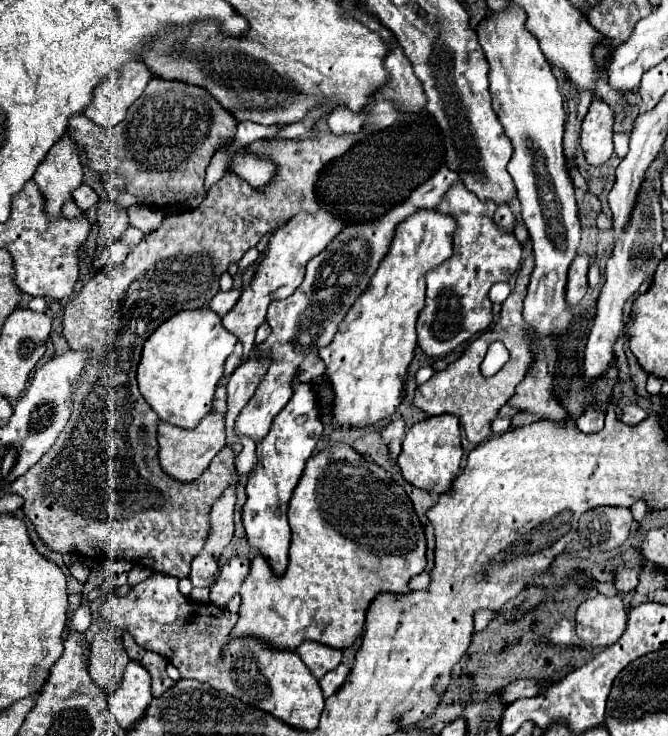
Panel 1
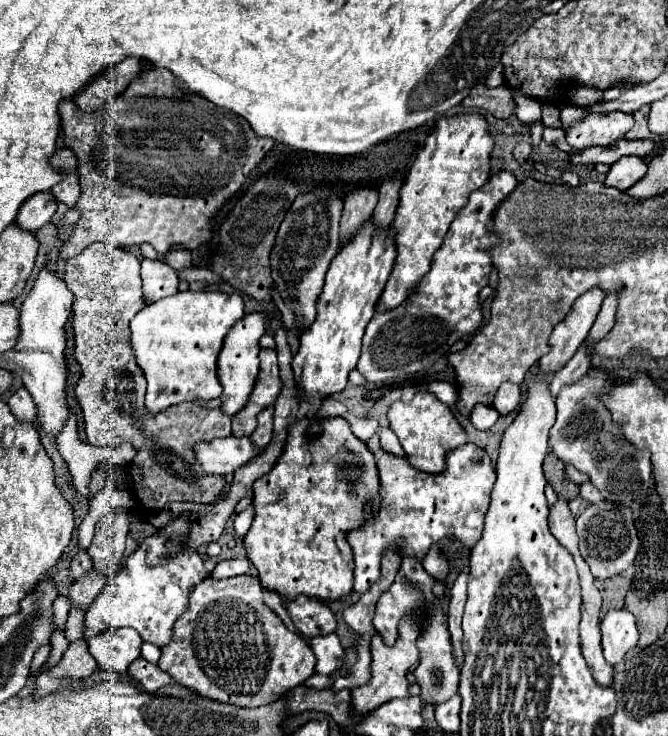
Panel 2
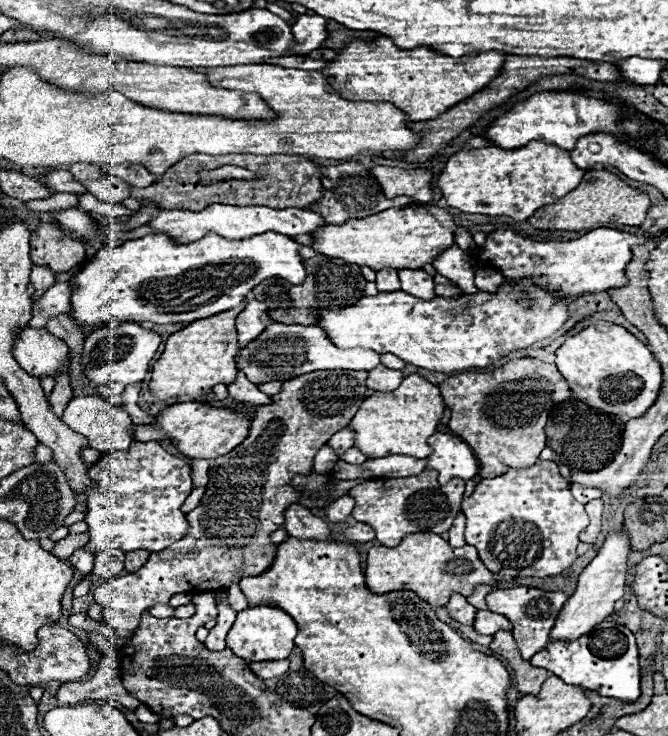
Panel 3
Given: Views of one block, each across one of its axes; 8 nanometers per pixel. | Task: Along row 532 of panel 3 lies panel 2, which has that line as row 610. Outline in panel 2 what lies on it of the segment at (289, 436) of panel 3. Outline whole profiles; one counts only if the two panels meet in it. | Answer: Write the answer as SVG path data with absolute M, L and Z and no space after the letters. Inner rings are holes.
M242 574L226 580L208 576L188 596L188 610L172 626L172 640L162 648L158 666L176 682L190 690L236 706L264 706L276 702L288 690L300 686L314 674L316 656L310 644L298 634L290 632L282 620L262 602L262 584L256 576Z

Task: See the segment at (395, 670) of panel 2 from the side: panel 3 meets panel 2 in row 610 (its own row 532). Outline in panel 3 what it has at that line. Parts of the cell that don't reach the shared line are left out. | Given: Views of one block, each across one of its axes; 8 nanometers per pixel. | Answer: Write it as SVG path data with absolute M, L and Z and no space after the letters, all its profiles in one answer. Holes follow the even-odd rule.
M432 532L406 534L402 542L394 548L370 546L364 574L366 574L366 584L374 594L412 590L416 596L420 596L424 602L428 602L434 608L446 606L452 592L470 596L474 588L480 584L490 584L498 588L494 574L486 570L486 566L478 560L476 548L468 544L462 548L452 548L444 538Z

